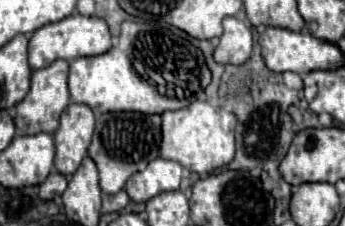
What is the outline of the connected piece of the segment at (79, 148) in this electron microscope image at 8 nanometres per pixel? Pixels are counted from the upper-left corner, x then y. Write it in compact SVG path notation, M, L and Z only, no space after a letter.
M70 104L60 116L60 126L54 132L56 160L54 168L64 176L72 176L78 164L88 154L94 134L94 114L86 104Z

